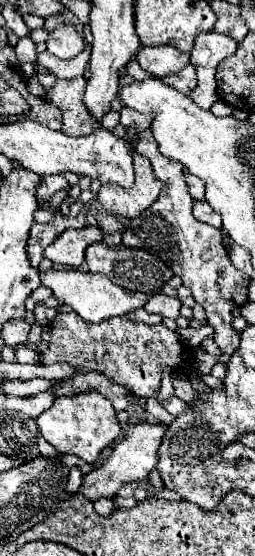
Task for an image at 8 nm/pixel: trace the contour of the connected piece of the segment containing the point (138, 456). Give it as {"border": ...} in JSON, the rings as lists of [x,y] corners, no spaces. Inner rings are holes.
{"border":[[[136,423],[136,425],[130,425],[128,431],[126,431],[126,437],[124,437],[122,441],[118,441],[116,447],[112,449],[112,455],[108,457],[108,461],[106,461],[102,467],[90,471],[90,473],[84,477],[78,493],[84,495],[84,497],[90,499],[90,501],[96,501],[96,499],[100,499],[100,497],[114,499],[116,493],[118,493],[126,483],[142,481],[144,477],[148,477],[148,473],[150,473],[150,471],[156,467],[156,463],[158,463],[156,451],[158,451],[158,445],[160,445],[160,439],[162,439],[164,431],[166,431],[166,425],[160,425],[160,423],[156,423],[156,425],[154,425],[154,423]]]}

